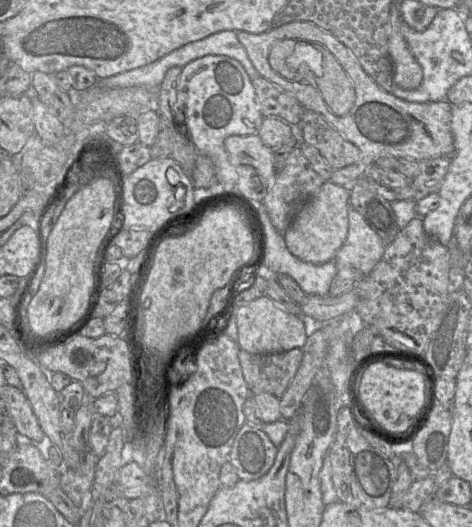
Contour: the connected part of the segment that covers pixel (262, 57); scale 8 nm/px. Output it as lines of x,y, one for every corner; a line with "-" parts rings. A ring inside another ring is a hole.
293,21
279,27
271,27
260,34
235,32
251,63
262,77
294,95
305,109
320,113
346,140
359,148
359,161
334,170
330,182
350,187
360,177
366,176
366,170
383,155
416,161
453,156
453,106
447,100
411,103
386,92
364,71
355,55
342,42
316,24
310,21
-
285,39
308,42
318,49
322,54
322,75
312,77
312,81
296,82
273,70
269,63
270,50
276,43

